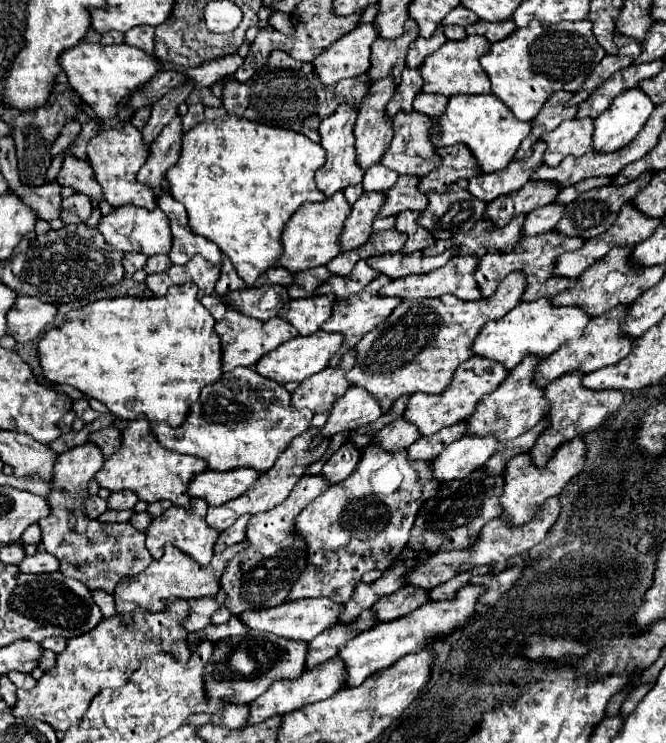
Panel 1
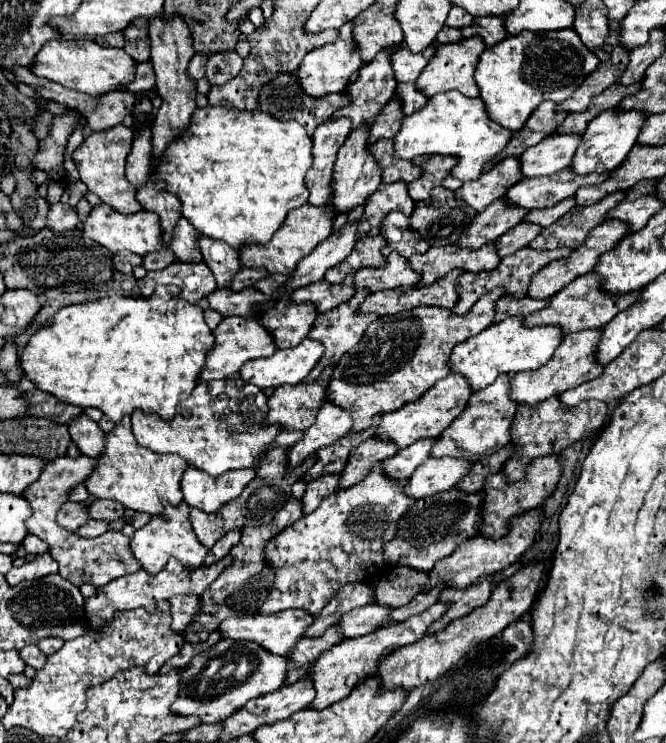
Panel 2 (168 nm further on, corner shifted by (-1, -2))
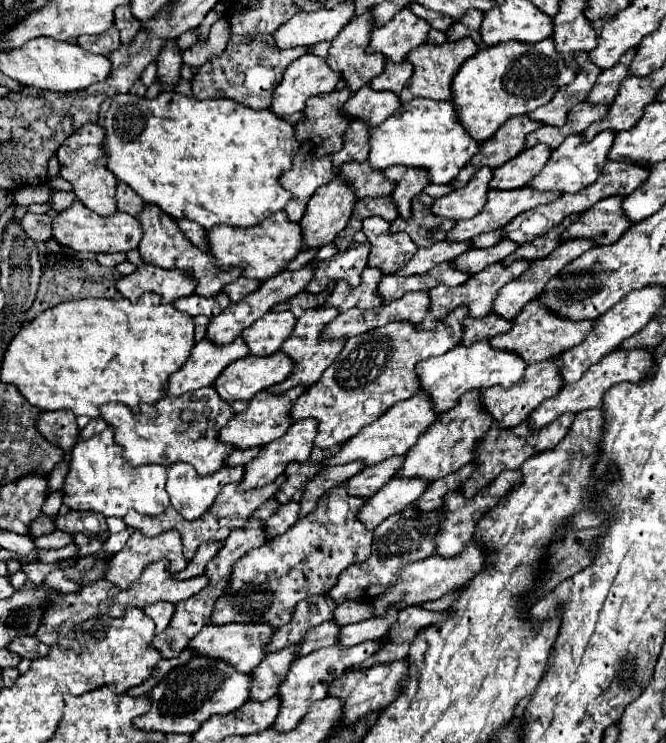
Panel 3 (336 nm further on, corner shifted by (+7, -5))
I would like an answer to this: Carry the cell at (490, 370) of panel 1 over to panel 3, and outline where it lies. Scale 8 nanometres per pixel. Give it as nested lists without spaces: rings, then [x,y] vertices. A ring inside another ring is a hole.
[[[417,392],[409,400],[403,400],[403,402],[395,404],[393,408],[389,408],[379,420],[361,428],[361,432],[357,436],[349,438],[335,456],[325,460],[325,464],[347,464],[353,460],[365,460],[365,464],[371,466],[393,454],[405,454],[415,444],[417,436],[421,436],[421,432],[425,432],[425,428],[429,428],[429,424],[433,424],[433,420],[437,420],[437,412],[433,410],[433,402],[431,402],[429,394]]]

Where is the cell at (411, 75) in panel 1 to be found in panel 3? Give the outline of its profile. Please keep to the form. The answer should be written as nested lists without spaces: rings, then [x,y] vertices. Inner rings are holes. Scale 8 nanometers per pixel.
[[[355,120],[345,134],[345,146],[341,152],[333,154],[333,166],[341,168],[341,164],[351,160],[365,160],[369,154],[369,126],[363,120]]]

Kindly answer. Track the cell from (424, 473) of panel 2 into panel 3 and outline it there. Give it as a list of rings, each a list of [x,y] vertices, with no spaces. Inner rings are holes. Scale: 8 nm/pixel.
[[[393,478],[365,502],[365,506],[359,510],[357,518],[367,528],[377,528],[387,516],[397,514],[405,506],[413,504],[427,490],[429,484],[431,484],[429,480]]]

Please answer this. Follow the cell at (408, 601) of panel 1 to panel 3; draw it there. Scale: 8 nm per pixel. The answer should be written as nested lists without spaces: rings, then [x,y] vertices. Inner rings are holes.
[[[327,620],[325,624],[319,624],[317,628],[311,628],[305,638],[301,640],[301,652],[299,656],[305,656],[305,654],[311,654],[319,648],[325,648],[325,646],[333,646],[339,642],[339,630],[341,626],[333,620]]]

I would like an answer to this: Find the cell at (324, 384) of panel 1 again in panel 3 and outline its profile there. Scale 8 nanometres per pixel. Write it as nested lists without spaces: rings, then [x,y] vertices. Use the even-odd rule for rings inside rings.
[[[263,390],[249,402],[247,410],[239,412],[235,418],[229,420],[227,426],[221,428],[219,438],[227,444],[233,444],[235,448],[251,448],[251,446],[261,446],[261,444],[265,446],[287,434],[287,430],[293,424],[291,408],[293,408],[293,400],[289,398],[289,394],[271,394]]]

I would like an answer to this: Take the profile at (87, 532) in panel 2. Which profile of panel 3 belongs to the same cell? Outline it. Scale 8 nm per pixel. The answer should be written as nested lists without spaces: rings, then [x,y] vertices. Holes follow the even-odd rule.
[[[55,530],[53,534],[47,534],[47,536],[41,536],[41,538],[35,538],[35,546],[37,548],[63,548],[67,544],[73,542],[73,534],[67,534],[67,532],[61,532],[61,530]]]

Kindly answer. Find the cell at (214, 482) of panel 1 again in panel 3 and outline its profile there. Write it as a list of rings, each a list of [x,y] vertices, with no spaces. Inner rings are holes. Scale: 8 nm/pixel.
[[[181,462],[169,466],[165,488],[171,498],[171,506],[185,520],[193,520],[211,508],[225,484],[239,482],[243,474],[245,466],[223,466],[213,472],[213,476],[197,476],[193,466]]]

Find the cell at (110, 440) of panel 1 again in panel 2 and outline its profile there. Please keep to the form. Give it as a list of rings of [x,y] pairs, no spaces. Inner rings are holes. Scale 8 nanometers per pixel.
[[[81,413],[79,417],[71,419],[67,423],[69,427],[69,435],[75,441],[75,445],[79,447],[79,451],[87,457],[99,457],[101,449],[103,449],[103,441],[105,441],[105,433],[99,429],[99,425],[95,421],[91,421],[85,413]]]

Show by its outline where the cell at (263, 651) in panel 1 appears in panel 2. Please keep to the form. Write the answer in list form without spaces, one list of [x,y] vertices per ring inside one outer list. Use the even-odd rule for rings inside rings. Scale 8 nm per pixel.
[[[221,639],[207,653],[203,651],[195,655],[193,661],[181,671],[179,695],[171,705],[171,713],[181,717],[197,715],[201,723],[221,723],[249,699],[277,691],[283,685],[285,669],[287,657],[273,657],[249,641]]]

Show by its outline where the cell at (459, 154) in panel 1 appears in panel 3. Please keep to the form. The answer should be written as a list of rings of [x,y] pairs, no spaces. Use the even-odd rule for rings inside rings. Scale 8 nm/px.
[[[405,168],[403,178],[397,182],[397,188],[391,194],[403,218],[409,218],[413,196],[423,192],[427,184],[429,184],[429,178],[427,178],[425,168]]]

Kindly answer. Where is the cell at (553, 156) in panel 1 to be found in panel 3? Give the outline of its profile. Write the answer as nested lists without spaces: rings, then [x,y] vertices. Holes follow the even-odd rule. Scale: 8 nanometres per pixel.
[[[537,144],[533,148],[523,150],[517,158],[513,158],[505,166],[493,170],[493,180],[489,182],[489,188],[515,190],[515,188],[527,186],[529,180],[533,180],[533,176],[539,176],[541,168],[547,164],[551,152],[553,150],[547,144]]]

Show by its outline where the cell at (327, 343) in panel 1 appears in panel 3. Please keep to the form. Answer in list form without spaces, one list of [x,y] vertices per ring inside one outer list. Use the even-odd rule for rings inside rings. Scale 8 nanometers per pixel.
[[[285,352],[247,356],[229,364],[213,386],[227,402],[251,400],[257,392],[289,378],[289,372],[293,372],[293,360],[289,360]]]

